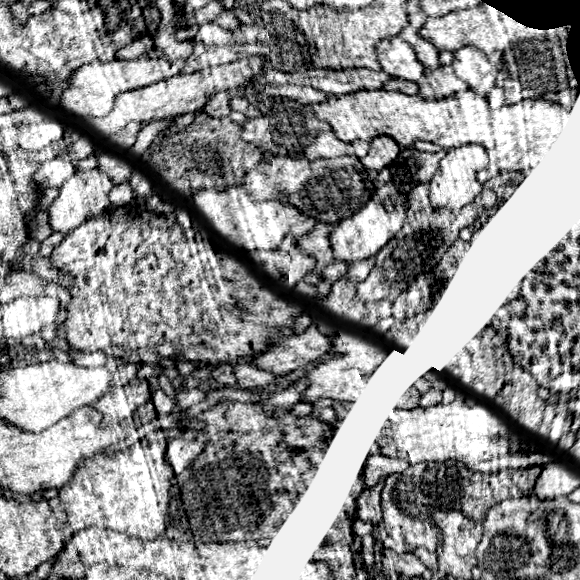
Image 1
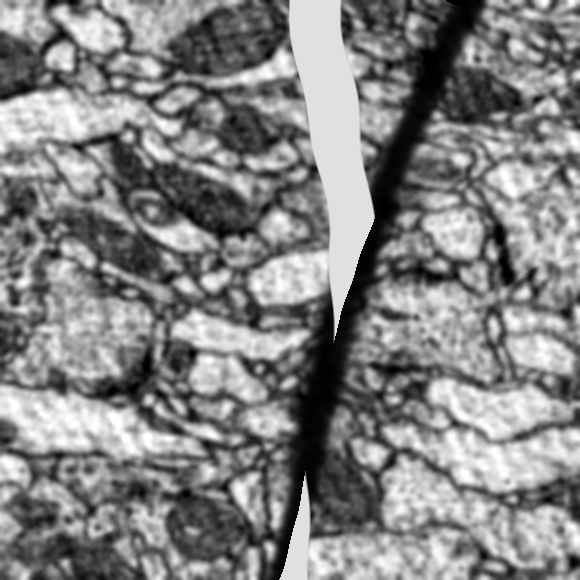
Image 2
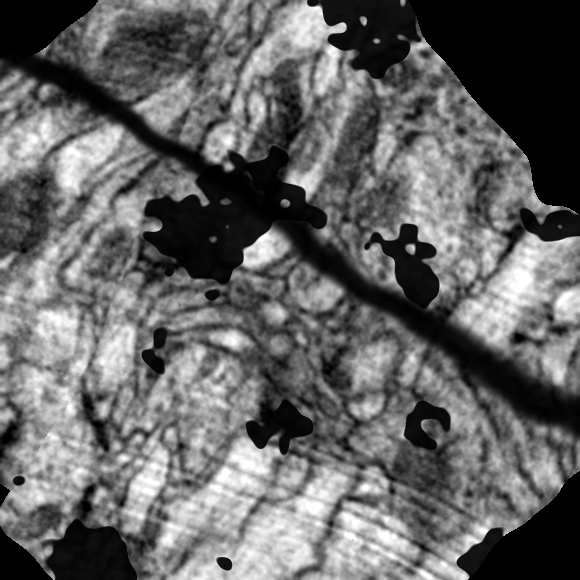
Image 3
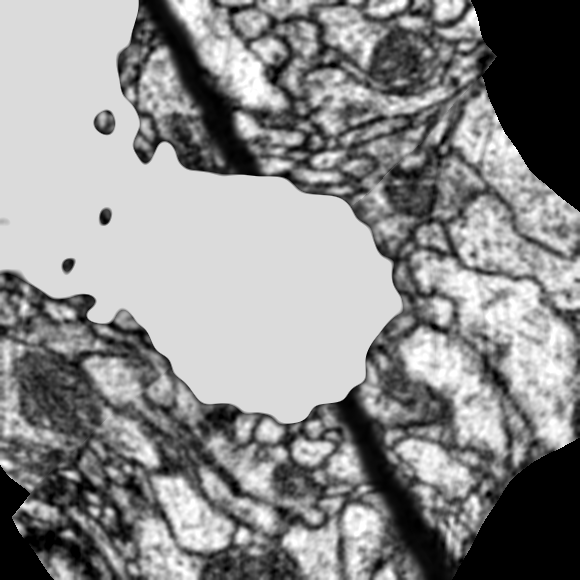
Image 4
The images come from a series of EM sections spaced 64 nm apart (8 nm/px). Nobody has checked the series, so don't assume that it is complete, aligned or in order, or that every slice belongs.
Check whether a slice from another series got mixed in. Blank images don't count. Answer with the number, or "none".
none

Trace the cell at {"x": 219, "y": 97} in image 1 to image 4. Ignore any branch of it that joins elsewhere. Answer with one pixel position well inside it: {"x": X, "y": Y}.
{"x": 160, "y": 387}

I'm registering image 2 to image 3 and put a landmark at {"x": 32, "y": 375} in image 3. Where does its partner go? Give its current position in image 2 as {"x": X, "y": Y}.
{"x": 555, "y": 184}

